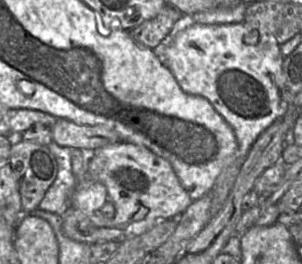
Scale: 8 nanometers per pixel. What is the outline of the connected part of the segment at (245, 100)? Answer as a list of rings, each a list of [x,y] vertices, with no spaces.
[[[244,21],[232,24],[209,25],[193,23],[188,27],[177,30],[175,33],[170,33],[167,39],[153,49],[156,55],[171,70],[181,89],[187,94],[206,98],[235,133],[238,143],[235,161],[221,171],[211,190],[212,216],[215,216],[223,207],[253,143],[277,118],[284,115],[284,104],[282,103],[284,57],[281,54],[280,45],[274,36],[264,31],[259,31],[260,40],[258,43],[246,44],[244,38],[252,30],[256,29]]]

